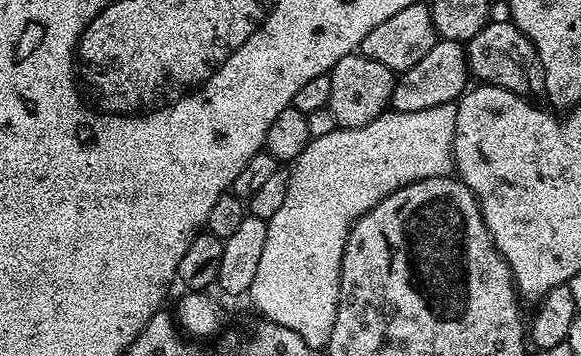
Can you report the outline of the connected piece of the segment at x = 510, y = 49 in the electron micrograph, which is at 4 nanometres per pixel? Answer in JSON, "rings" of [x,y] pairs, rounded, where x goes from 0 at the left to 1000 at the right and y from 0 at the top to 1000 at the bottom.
{"rings":[[[840,56],[833,81],[821,87],[821,98],[814,98],[814,110],[802,118],[800,135],[804,191],[819,230],[854,239],[869,256],[883,256],[895,267],[912,264],[912,250],[929,236],[928,146],[921,140],[912,110],[880,59]]]}

